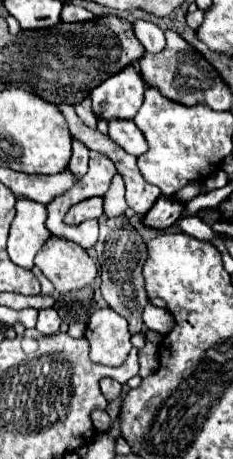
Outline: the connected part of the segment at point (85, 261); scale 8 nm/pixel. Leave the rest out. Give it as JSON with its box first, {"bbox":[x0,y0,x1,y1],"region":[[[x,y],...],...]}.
{"bbox":[36,236,96,292],"region":[[[54,236],[44,242],[36,254],[36,266],[54,284],[58,292],[72,292],[88,286],[96,274],[96,262],[78,244],[64,236]]]}

